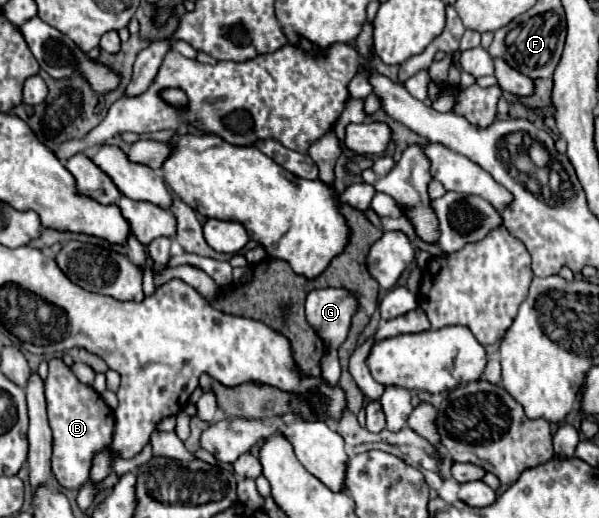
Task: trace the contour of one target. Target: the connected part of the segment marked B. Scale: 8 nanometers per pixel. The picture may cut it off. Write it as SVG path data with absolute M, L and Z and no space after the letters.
M57 357L49 361L49 375L45 379L45 397L49 425L53 431L53 457L51 469L55 479L65 489L79 489L89 481L93 457L101 451L111 449L115 415L103 401L103 397L89 385L77 381L71 369Z

